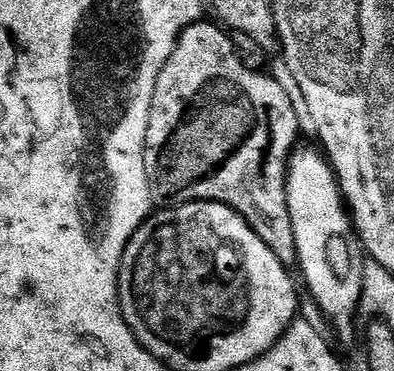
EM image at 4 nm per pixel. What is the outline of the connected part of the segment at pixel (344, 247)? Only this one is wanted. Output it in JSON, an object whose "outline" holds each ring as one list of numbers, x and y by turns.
{"outline":[[304,147,290,156,290,169,286,173,288,209,298,250,296,267,302,270,302,279,310,290,307,291,309,298,323,316,330,318,339,337,350,343,354,339,354,314,359,314,362,302,362,278,367,260,330,160,321,150]]}

